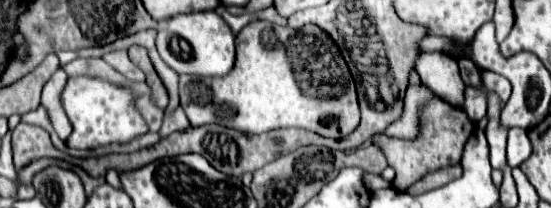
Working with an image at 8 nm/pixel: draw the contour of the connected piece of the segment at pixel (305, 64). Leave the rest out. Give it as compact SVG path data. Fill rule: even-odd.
M252 21L236 35L236 61L226 77L190 77L180 75L180 105L190 125L218 123L242 133L266 133L278 127L300 127L322 137L342 139L360 123L356 85L334 41L316 25L306 25L300 31L280 27L268 21Z

